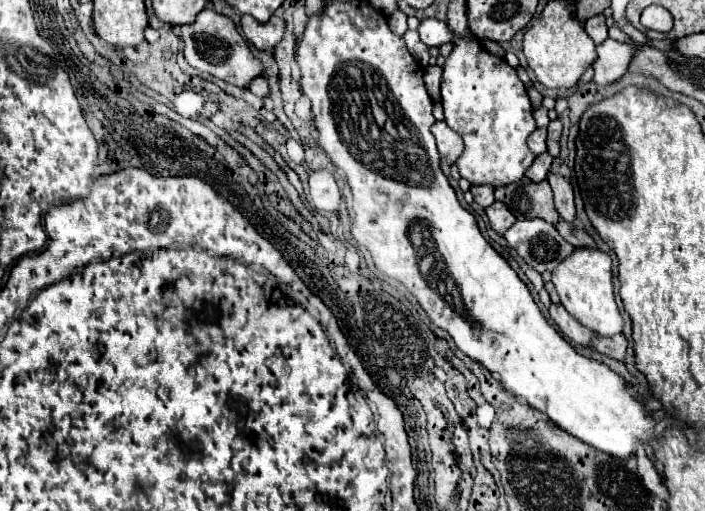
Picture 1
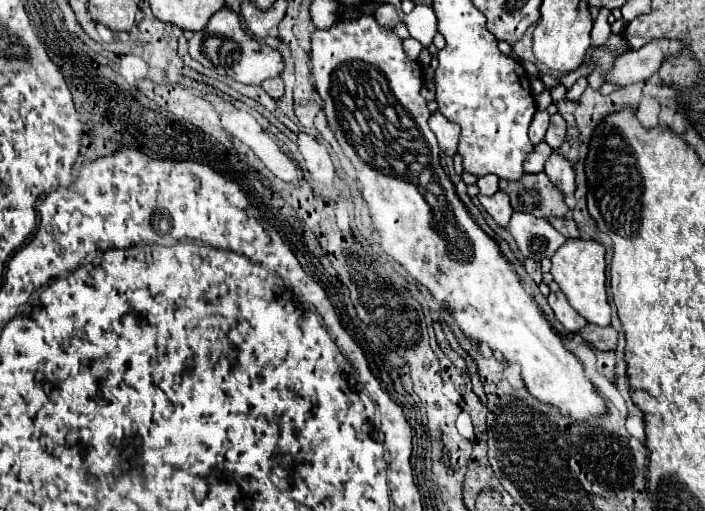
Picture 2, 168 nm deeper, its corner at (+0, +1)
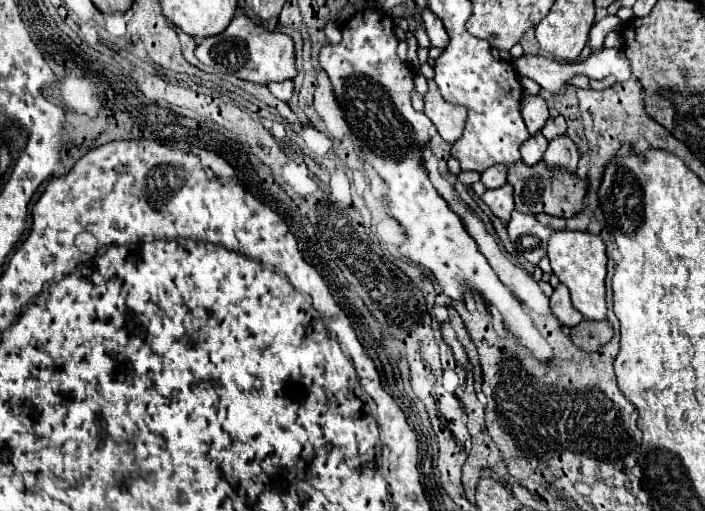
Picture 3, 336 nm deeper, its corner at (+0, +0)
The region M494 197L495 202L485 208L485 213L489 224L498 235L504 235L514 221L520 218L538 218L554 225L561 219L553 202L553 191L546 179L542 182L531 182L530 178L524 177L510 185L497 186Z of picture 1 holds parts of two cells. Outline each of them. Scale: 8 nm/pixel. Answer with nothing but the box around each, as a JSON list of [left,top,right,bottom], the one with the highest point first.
[[494,177,561,225],[485,201,517,235]]

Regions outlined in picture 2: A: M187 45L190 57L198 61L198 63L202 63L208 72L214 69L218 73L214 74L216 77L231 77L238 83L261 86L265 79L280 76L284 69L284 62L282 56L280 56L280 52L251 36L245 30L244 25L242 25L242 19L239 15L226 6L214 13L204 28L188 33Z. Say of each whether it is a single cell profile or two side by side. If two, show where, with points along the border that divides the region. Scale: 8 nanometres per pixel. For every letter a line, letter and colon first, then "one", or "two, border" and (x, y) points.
A: one

